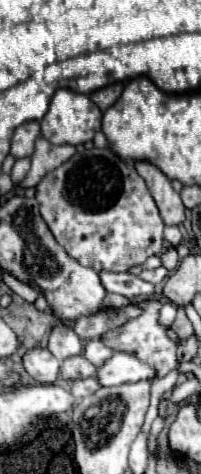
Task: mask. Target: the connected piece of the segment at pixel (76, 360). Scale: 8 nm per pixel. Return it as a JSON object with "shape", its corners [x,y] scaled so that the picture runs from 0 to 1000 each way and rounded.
{"shape":[[[383,749],[383,753],[343,753],[313,762],[303,770],[303,795],[313,800],[413,800],[413,795],[473,795],[483,787],[483,774],[463,766],[443,766],[413,749]]]}

